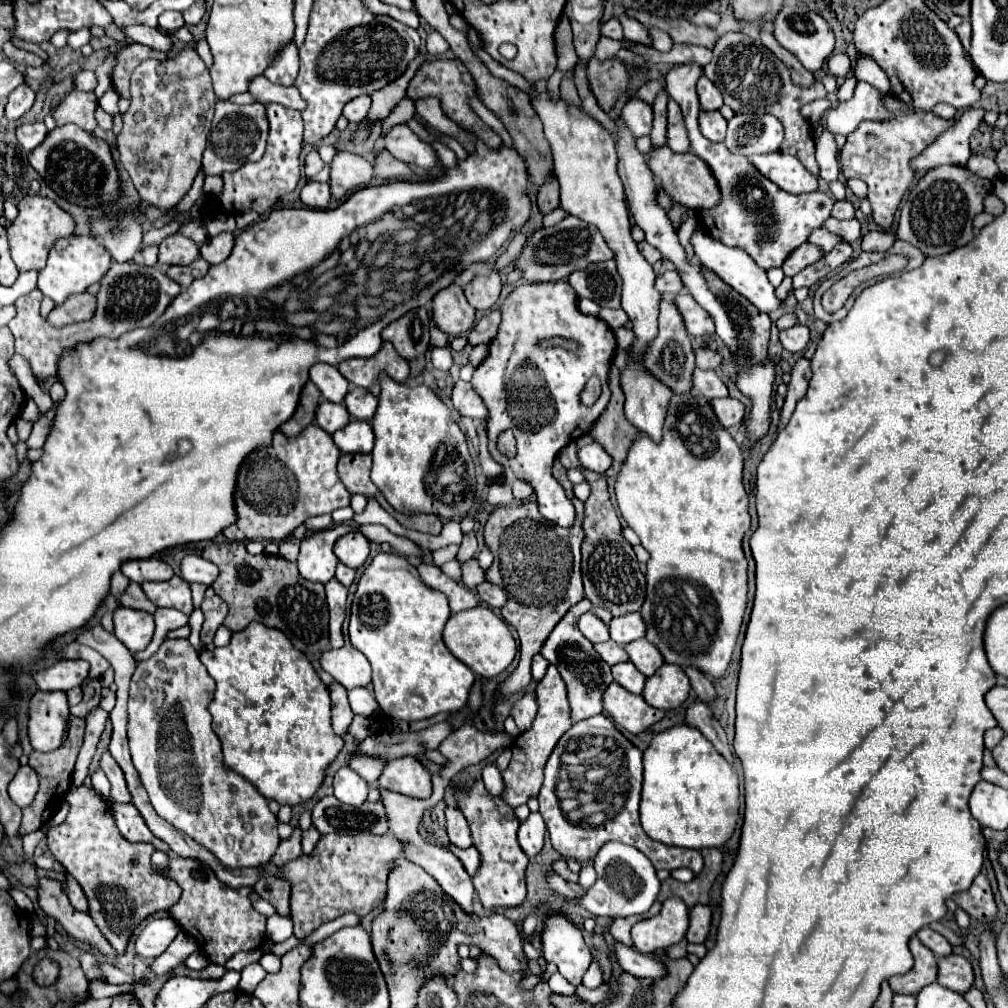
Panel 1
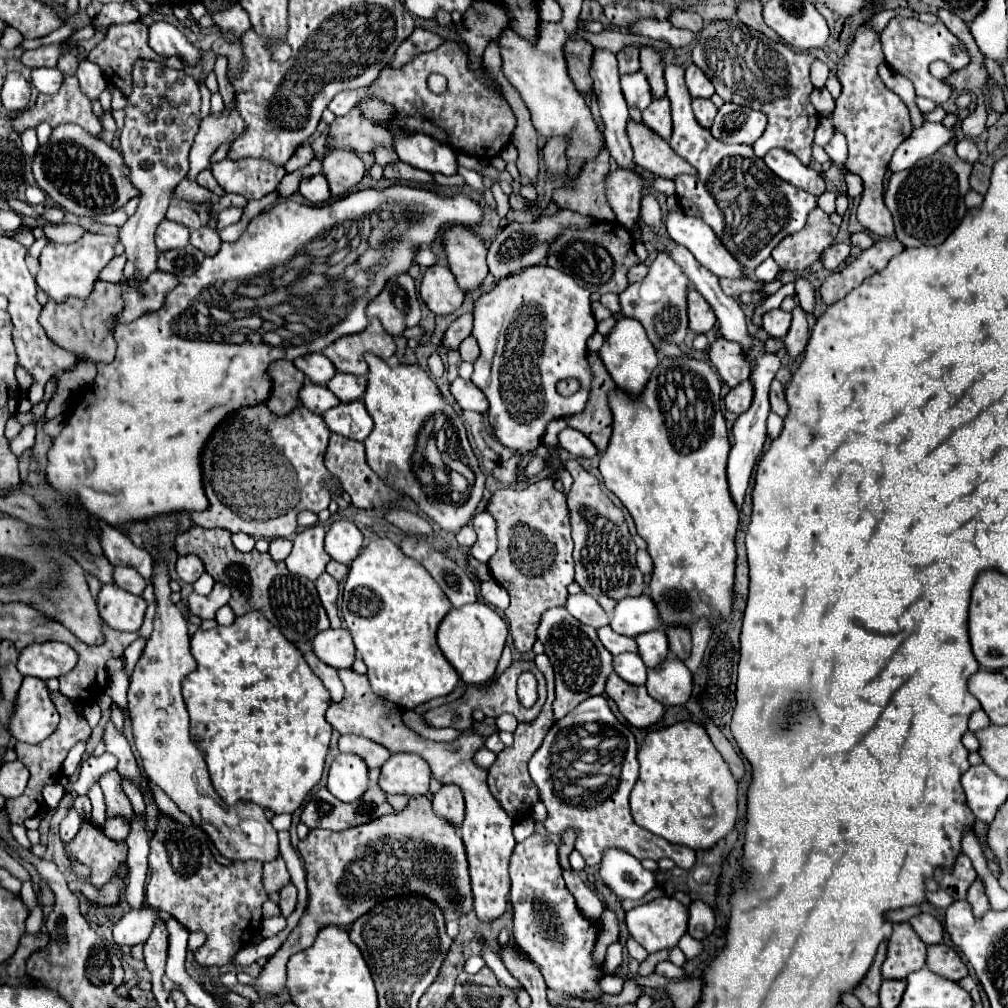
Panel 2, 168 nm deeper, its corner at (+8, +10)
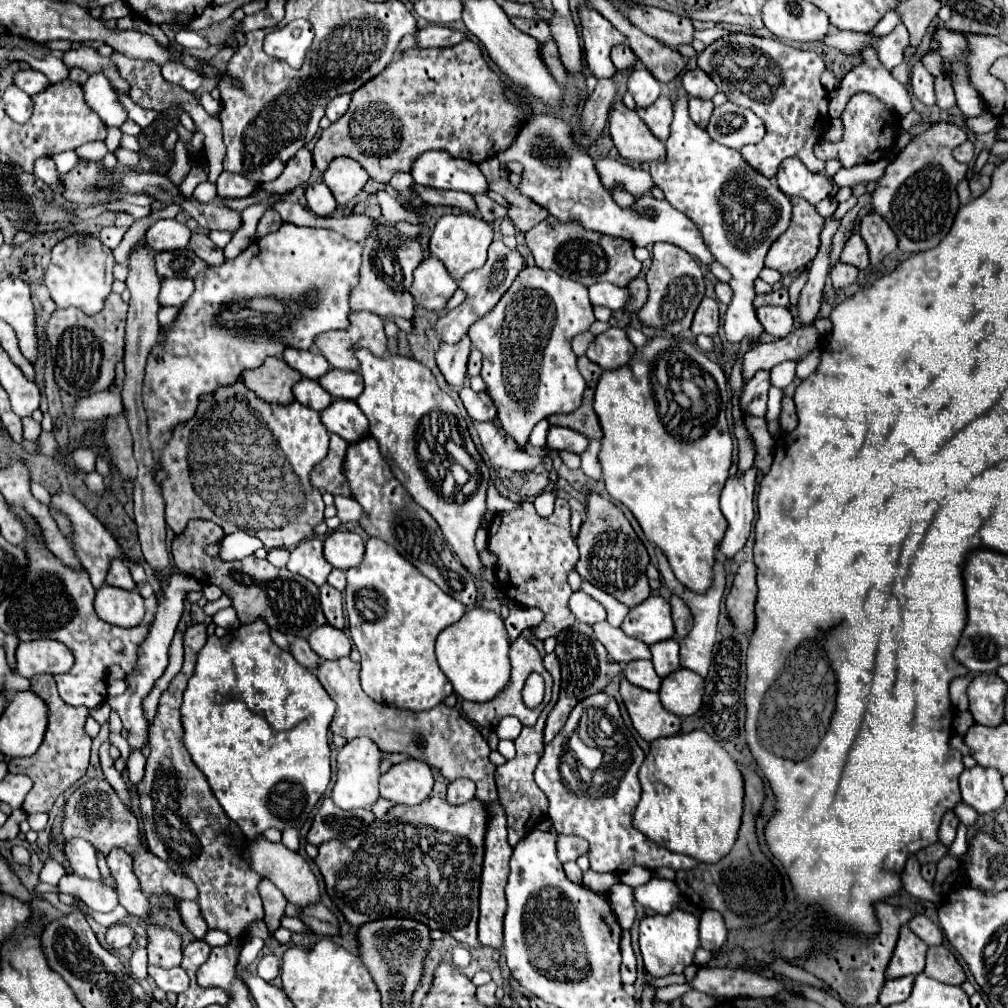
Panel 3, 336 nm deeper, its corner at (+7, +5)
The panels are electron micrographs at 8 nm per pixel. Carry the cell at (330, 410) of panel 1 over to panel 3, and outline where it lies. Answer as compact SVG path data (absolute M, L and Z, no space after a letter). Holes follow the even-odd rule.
M300 379L296 383L296 387L292 387L294 391L294 399L314 411L324 411L330 403L332 403L332 397L318 385L318 381L312 381L312 379Z

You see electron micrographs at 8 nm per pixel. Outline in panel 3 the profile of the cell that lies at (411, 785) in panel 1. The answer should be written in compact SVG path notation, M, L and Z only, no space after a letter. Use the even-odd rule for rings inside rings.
M416 759L392 765L380 779L380 795L394 805L418 805L428 799L432 787L434 777L430 767Z

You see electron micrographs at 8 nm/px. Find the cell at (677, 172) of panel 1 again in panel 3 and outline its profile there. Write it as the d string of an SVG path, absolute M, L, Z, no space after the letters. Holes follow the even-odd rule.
M614 101L608 113L610 137L618 153L630 161L664 159L664 143L656 139L650 129L642 123L636 111L628 109L622 101Z

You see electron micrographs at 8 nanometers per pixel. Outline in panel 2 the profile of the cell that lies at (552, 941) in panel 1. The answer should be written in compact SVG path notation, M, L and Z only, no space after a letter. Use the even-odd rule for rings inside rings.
M531 834L521 844L515 846L511 856L511 904L513 904L513 940L519 946L521 952L527 952L527 956L539 964L541 974L545 976L545 982L549 988L559 990L561 996L577 996L581 992L599 992L597 980L599 972L593 968L591 952L597 942L597 922L591 922L581 916L581 912L575 906L575 898L567 890L563 882L563 872L557 860L557 846L549 836L543 834Z

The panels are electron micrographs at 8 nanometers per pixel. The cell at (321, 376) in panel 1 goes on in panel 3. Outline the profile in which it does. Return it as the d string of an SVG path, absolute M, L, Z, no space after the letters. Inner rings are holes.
M286 347L282 355L284 355L284 361L292 369L300 371L304 377L314 379L314 381L318 381L330 369L324 355L318 353L318 351L312 351L312 349L300 351L300 349L294 349L294 347Z

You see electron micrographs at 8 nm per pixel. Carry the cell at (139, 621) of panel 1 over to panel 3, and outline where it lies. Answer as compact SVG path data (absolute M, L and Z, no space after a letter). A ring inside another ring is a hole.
M102 585L96 591L94 611L110 625L136 627L144 617L144 599L136 589L124 591L112 585Z

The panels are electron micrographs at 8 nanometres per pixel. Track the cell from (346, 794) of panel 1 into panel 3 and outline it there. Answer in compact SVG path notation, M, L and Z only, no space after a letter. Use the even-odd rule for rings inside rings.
M356 737L350 739L340 751L338 751L338 773L336 773L336 785L332 789L332 801L340 809L370 809L372 803L378 801L378 779L380 779L380 761L382 751L372 743L368 737Z

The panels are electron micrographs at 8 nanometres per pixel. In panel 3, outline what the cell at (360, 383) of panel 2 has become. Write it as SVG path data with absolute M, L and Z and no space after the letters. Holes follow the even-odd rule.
M330 369L324 379L318 379L318 383L334 397L334 399L358 399L364 381L358 371L340 371Z

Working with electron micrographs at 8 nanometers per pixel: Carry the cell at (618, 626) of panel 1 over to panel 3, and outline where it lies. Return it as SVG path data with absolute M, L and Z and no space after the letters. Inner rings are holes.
M648 597L630 609L622 623L622 631L648 645L672 639L676 631L672 623L670 603L664 597Z

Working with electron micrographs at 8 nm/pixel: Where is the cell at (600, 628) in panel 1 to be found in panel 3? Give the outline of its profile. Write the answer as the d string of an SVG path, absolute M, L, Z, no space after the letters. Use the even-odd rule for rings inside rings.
M576 591L576 593L570 597L570 609L572 609L572 613L576 615L576 619L582 621L582 623L594 625L594 623L606 621L606 611L604 611L604 607L602 607L596 599L592 599L590 595L586 595L584 591Z

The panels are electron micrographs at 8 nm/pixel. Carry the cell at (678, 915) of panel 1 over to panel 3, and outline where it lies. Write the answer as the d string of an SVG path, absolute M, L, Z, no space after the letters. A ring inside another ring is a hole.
M674 911L668 917L652 915L640 923L640 951L644 967L652 977L666 977L672 973L682 973L694 961L694 953L700 947L698 939L698 917L688 911Z

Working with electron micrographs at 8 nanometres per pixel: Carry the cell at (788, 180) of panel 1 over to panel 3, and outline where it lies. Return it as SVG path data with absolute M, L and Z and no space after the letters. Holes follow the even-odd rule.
M788 157L782 161L776 181L786 195L804 197L812 205L826 199L832 191L832 181L826 175L808 171L798 157Z

